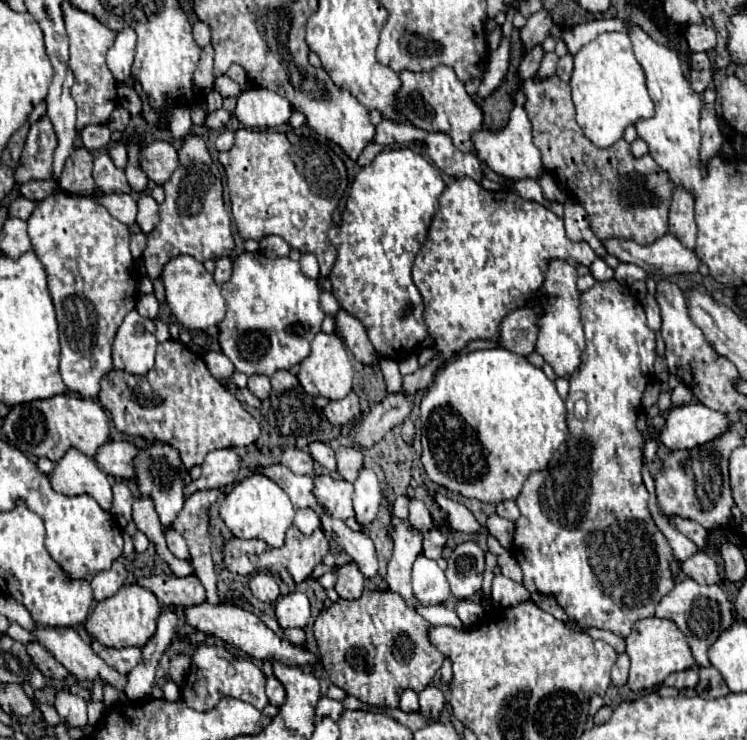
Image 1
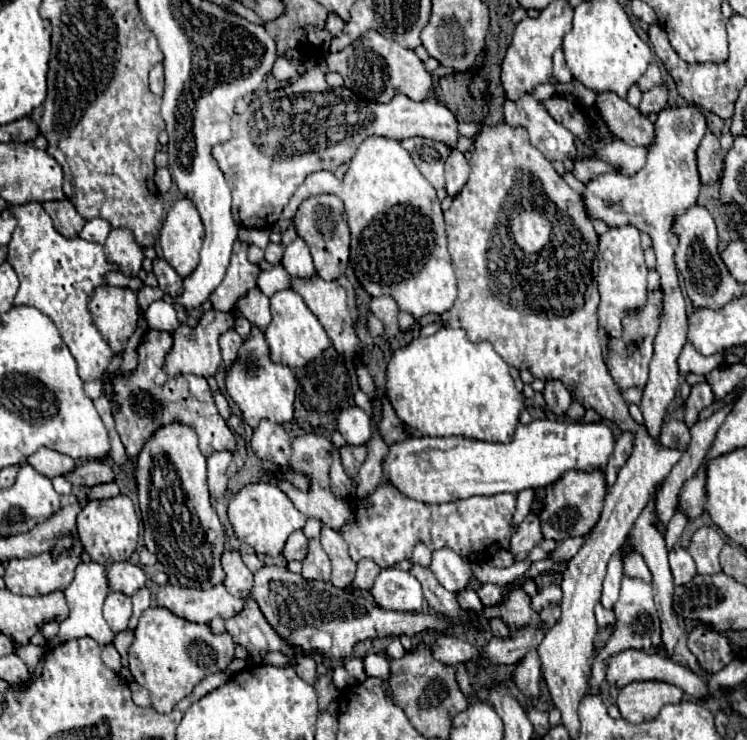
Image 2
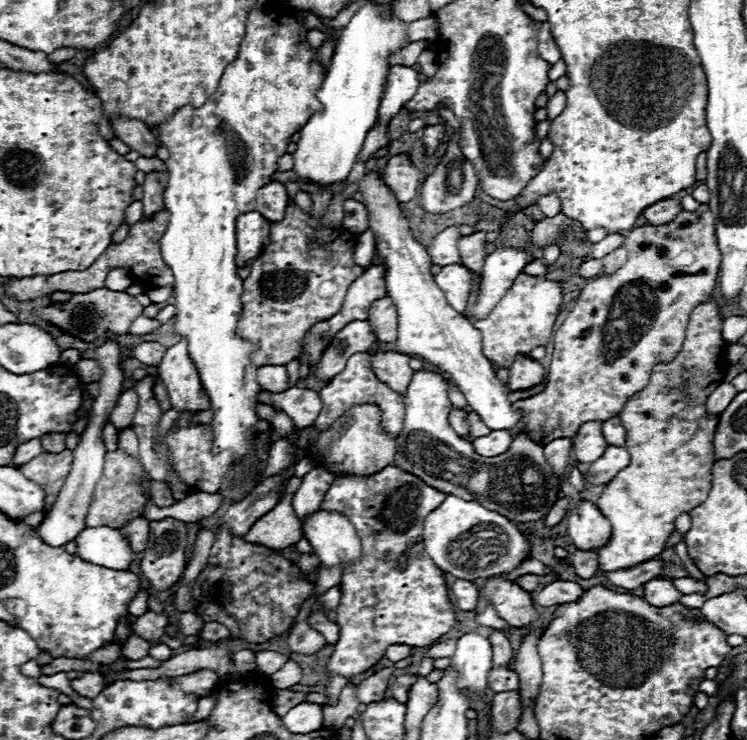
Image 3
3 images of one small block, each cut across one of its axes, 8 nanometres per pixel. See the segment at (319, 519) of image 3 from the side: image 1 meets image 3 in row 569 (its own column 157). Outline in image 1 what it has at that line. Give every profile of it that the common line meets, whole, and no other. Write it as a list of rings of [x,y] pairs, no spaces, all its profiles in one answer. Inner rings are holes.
[[[132,310],[118,328],[112,346],[114,368],[130,374],[148,372],[154,366],[156,346],[156,324]]]

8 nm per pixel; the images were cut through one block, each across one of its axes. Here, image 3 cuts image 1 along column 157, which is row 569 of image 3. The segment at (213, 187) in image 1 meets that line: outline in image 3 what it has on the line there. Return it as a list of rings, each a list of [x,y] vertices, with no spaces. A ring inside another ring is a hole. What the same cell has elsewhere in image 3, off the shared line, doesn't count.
[[[220,526],[214,534],[208,564],[220,564],[226,568],[222,582],[232,584],[232,602],[226,604],[224,610],[238,620],[240,636],[250,644],[260,644],[272,636],[286,632],[298,616],[302,602],[316,594],[312,582],[298,578],[298,568],[290,564],[290,560],[270,548],[248,544],[244,542],[244,538],[232,538],[224,526]]]

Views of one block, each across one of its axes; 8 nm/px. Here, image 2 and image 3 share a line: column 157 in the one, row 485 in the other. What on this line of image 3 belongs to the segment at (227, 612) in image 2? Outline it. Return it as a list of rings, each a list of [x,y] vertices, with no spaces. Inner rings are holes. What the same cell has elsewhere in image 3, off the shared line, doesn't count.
[[[608,446],[602,458],[590,464],[590,470],[586,472],[586,480],[596,486],[608,484],[620,470],[624,470],[624,466],[628,466],[628,462],[630,462],[630,454],[624,446]]]

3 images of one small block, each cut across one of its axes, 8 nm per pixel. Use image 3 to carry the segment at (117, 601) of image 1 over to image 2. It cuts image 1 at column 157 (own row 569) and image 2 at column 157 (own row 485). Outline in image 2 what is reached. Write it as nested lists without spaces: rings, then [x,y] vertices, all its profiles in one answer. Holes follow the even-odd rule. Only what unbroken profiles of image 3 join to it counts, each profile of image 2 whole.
[[[152,606],[144,610],[138,620],[136,638],[128,650],[128,658],[134,681],[150,690],[154,710],[168,714],[206,674],[226,670],[234,660],[234,640],[230,632],[214,634],[208,624],[192,624],[166,608]]]

